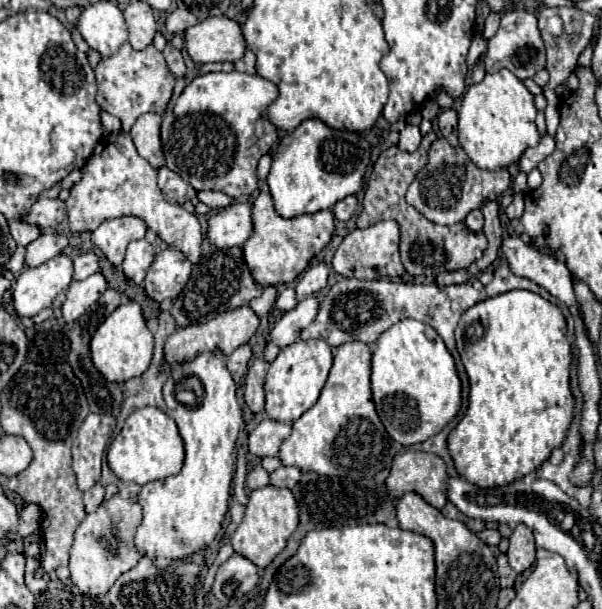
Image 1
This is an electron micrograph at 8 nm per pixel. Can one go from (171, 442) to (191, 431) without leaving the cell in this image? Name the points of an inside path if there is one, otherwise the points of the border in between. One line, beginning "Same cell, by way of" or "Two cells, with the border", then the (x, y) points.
Two cells, with the border (140, 487), (152, 481), (159, 481), (160, 479), (166, 479), (166, 477), (178, 475), (184, 464), (184, 440), (180, 435), (176, 422), (165, 410)

